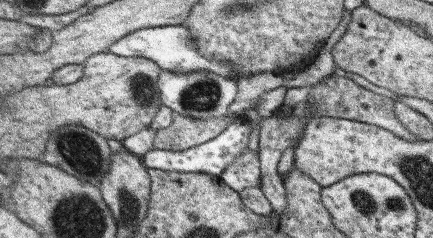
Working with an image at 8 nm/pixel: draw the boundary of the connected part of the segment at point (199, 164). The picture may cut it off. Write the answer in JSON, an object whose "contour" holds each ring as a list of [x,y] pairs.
{"contour":[[[240,119],[240,121],[230,123],[230,127],[218,139],[212,139],[212,141],[208,141],[204,145],[192,147],[192,149],[182,151],[182,153],[174,153],[174,151],[166,151],[166,149],[154,149],[154,151],[146,153],[142,157],[142,161],[144,161],[144,165],[148,169],[184,171],[184,173],[210,173],[210,175],[218,175],[220,177],[228,169],[228,165],[232,165],[242,153],[248,151],[250,129],[252,129],[252,123],[246,121],[246,119]]]}

